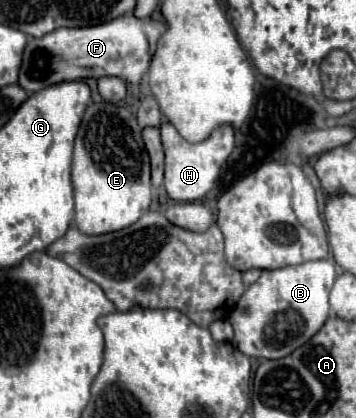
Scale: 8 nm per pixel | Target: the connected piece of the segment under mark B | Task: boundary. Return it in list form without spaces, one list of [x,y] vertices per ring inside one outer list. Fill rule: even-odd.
[[[330,259],[306,261],[302,265],[262,271],[260,279],[238,299],[230,323],[234,327],[234,347],[256,359],[282,359],[302,347],[324,325],[330,305],[328,293],[336,279]]]

